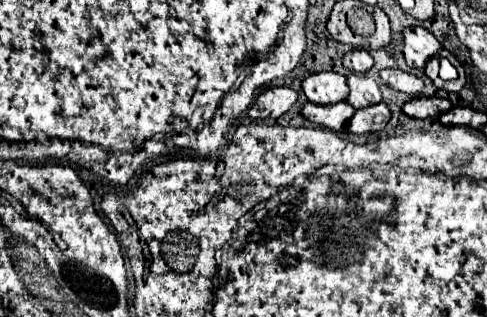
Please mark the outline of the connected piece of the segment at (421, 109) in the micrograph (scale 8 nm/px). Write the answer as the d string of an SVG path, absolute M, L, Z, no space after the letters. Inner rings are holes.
M416 96L412 100L408 100L406 104L402 104L402 112L410 118L430 118L430 116L438 116L442 112L448 112L452 108L452 104L446 98L426 98L426 96Z

